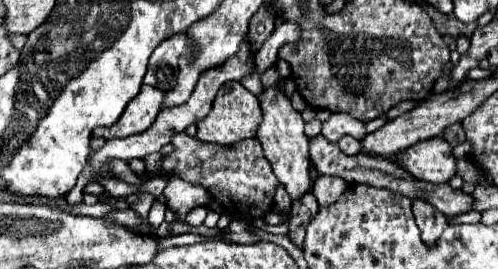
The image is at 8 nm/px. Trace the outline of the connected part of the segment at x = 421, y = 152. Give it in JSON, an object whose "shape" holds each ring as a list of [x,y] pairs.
{"shape":[[[442,136],[428,138],[424,142],[410,146],[408,150],[400,152],[396,156],[396,164],[402,170],[410,172],[416,180],[426,180],[426,182],[432,182],[432,184],[446,184],[456,174],[456,158],[452,156],[452,146]]]}

